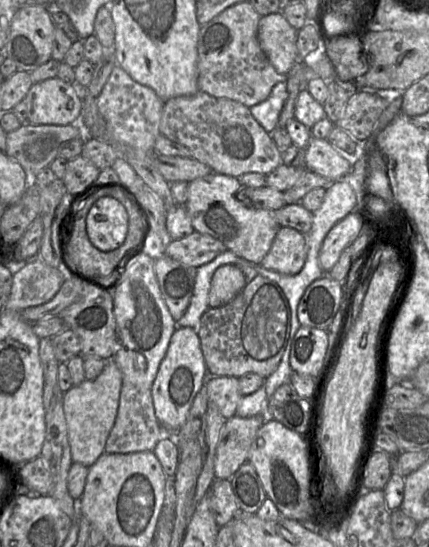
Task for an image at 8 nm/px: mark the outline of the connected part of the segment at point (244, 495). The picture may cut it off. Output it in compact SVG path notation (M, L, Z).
M249 461L242 464L229 481L240 513L256 513L267 499L261 480Z

